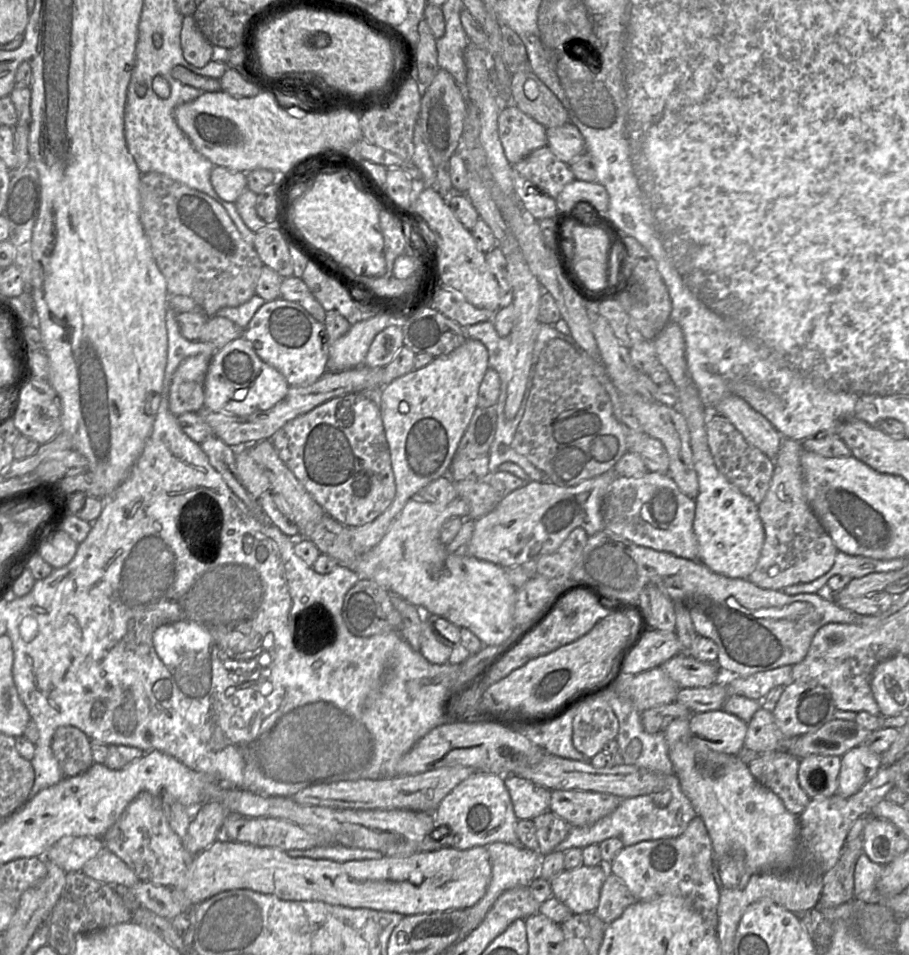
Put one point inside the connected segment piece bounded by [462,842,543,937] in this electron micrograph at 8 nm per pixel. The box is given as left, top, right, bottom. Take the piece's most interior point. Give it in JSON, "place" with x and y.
{"place":[511,865]}

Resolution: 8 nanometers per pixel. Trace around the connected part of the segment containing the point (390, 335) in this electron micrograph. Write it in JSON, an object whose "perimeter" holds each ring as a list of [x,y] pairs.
{"perimeter":[[[389,326],[375,336],[363,365],[369,368],[386,367],[403,346],[401,326]]]}

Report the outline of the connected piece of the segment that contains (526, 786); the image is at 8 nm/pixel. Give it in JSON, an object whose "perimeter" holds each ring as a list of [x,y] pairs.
{"perimeter":[[[516,775],[503,776],[518,819],[534,819],[550,811],[551,790]]]}

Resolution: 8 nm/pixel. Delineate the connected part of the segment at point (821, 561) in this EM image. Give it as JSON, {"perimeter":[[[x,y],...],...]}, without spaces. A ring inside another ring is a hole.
{"perimeter":[[[782,438],[773,462],[770,486],[758,505],[765,540],[748,579],[761,588],[782,590],[789,585],[810,582],[828,572],[838,551],[807,501],[800,457],[801,444]]]}

